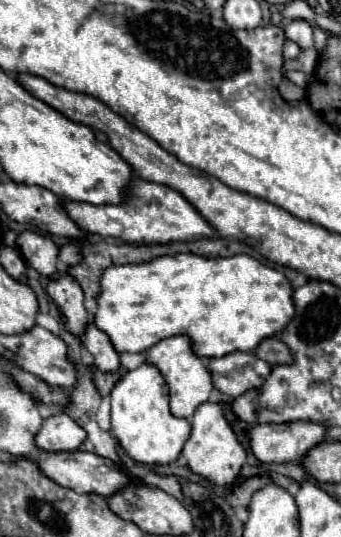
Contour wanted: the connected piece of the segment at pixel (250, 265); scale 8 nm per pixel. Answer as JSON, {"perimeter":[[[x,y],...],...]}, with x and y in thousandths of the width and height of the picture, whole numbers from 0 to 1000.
{"perimeter":[[[484,475],[431,490],[331,493],[296,516],[290,575],[279,605],[308,616],[349,657],[413,657],[507,624],[554,624],[584,665],[654,665],[683,654],[748,654],[754,642],[783,628],[812,628],[836,616],[842,601],[865,587],[859,534],[842,516],[795,501],[730,475],[683,479],[589,479],[589,475]]]}

